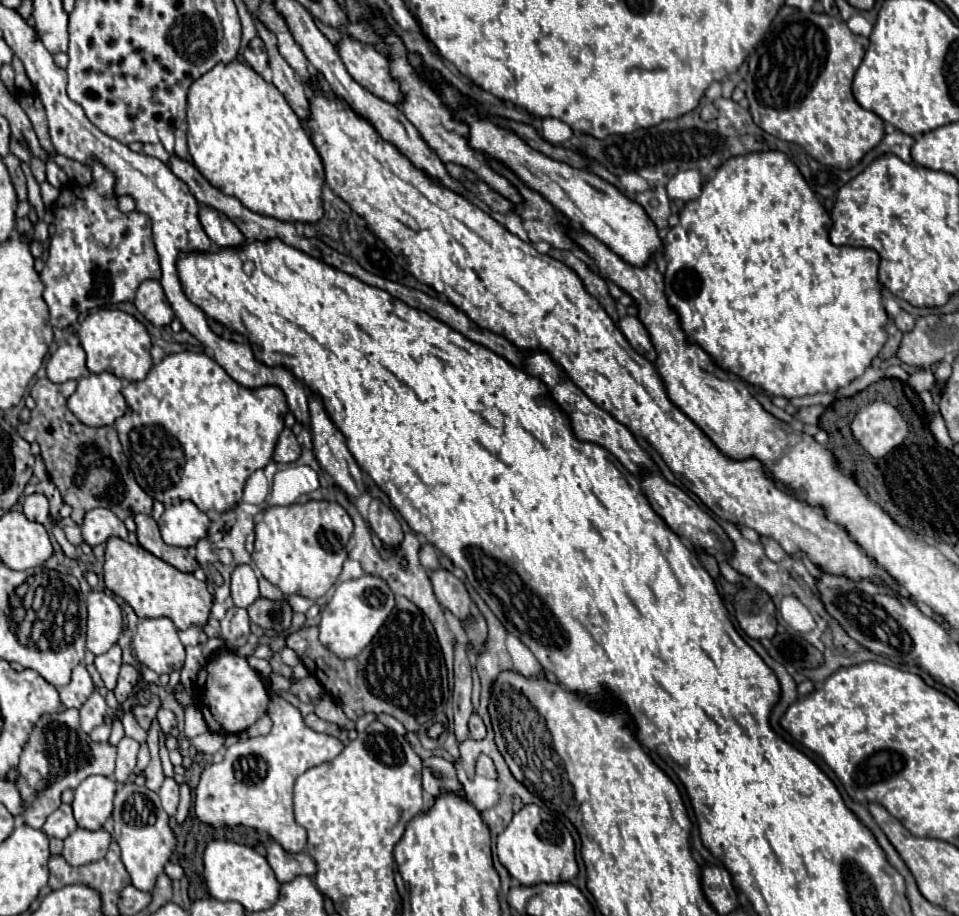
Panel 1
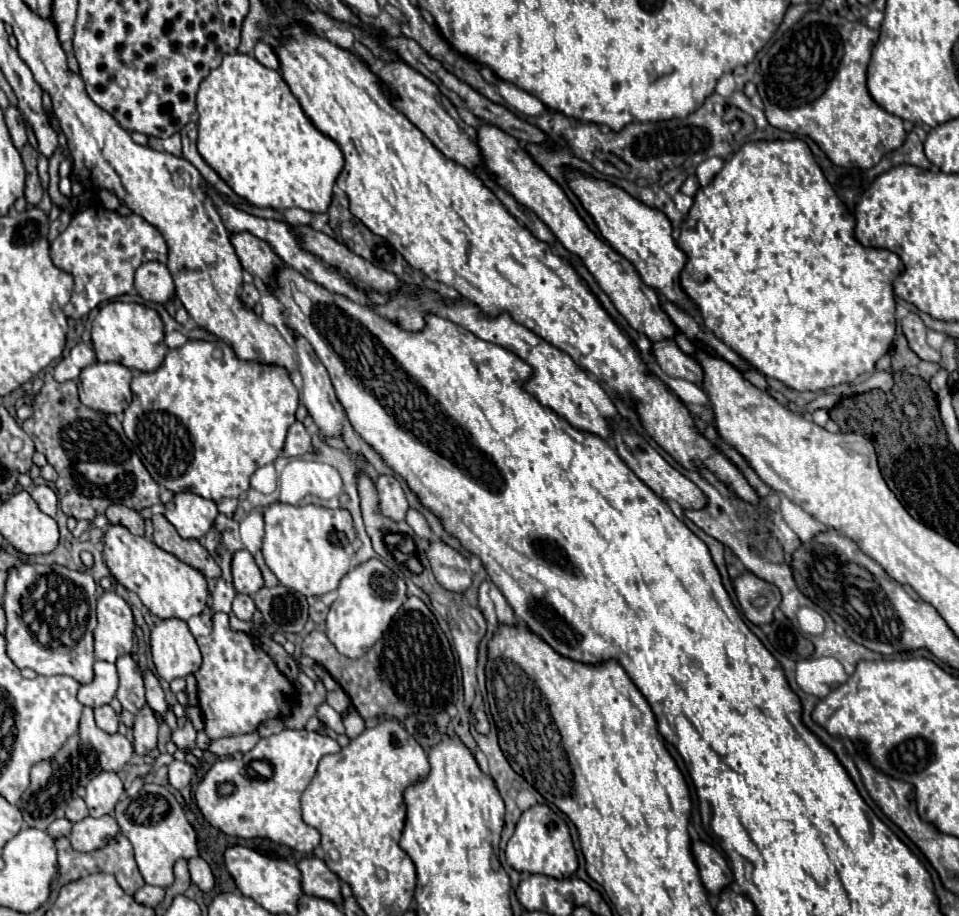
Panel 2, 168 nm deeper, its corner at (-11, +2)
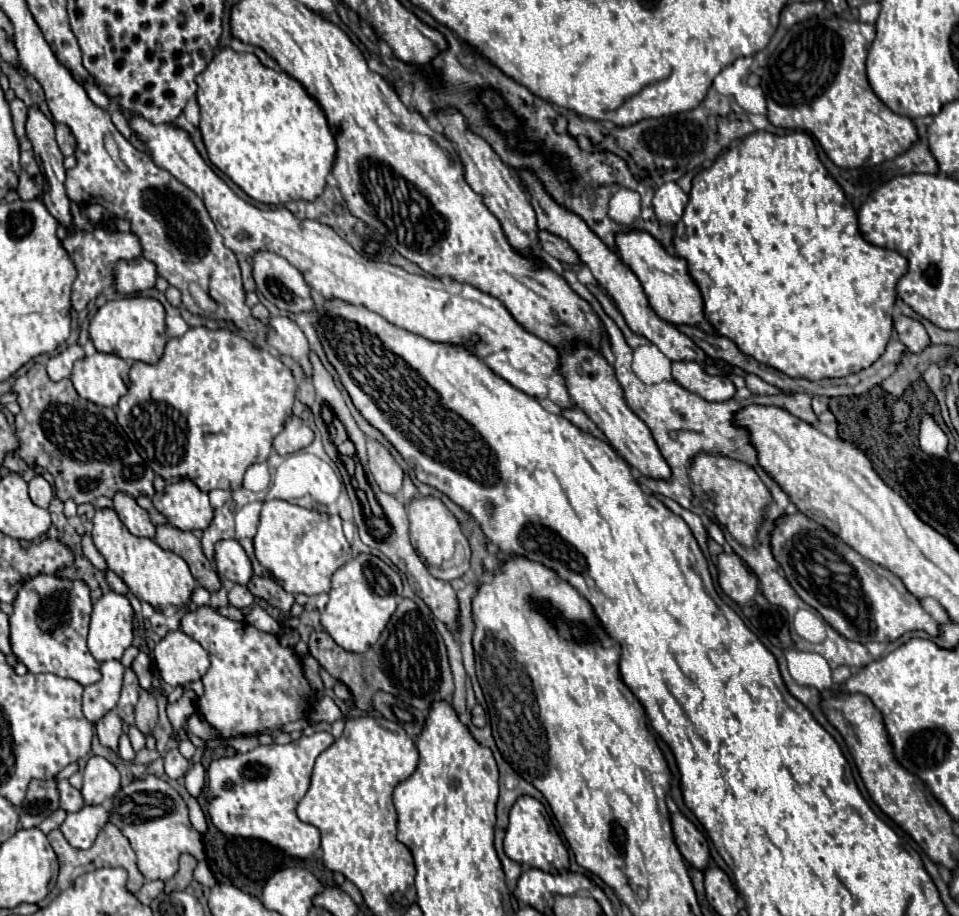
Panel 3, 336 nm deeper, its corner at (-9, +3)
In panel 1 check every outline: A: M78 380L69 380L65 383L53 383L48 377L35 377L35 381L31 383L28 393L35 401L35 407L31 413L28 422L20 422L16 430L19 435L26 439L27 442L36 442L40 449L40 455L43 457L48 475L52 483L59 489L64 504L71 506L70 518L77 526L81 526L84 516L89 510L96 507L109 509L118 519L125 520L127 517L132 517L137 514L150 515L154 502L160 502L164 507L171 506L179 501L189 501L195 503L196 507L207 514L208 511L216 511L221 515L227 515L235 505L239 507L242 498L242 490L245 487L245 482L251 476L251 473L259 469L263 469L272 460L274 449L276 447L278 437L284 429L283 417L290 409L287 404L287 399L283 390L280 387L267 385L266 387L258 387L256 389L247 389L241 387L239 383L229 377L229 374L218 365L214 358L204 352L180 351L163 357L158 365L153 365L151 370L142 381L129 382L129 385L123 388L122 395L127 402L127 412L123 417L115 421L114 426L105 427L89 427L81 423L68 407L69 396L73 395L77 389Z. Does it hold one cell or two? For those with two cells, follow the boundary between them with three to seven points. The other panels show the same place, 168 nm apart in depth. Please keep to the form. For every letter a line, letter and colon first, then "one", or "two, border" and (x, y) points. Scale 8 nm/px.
A: two, border (114, 425), (122, 452), (127, 457), (127, 462), (134, 479), (154, 501)

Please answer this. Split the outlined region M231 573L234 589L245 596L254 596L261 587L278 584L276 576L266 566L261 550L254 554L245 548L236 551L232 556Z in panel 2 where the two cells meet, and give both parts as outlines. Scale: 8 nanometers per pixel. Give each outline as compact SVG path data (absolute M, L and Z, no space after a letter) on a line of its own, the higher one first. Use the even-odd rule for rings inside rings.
M243 548L232 556L231 573L234 589L245 596L254 596L261 587L265 587L260 569L253 554Z
M261 550L254 552L253 557L257 567L260 569L262 578L264 579L264 585L266 587L275 587L276 584L278 584L276 576L274 576L274 573L266 566Z

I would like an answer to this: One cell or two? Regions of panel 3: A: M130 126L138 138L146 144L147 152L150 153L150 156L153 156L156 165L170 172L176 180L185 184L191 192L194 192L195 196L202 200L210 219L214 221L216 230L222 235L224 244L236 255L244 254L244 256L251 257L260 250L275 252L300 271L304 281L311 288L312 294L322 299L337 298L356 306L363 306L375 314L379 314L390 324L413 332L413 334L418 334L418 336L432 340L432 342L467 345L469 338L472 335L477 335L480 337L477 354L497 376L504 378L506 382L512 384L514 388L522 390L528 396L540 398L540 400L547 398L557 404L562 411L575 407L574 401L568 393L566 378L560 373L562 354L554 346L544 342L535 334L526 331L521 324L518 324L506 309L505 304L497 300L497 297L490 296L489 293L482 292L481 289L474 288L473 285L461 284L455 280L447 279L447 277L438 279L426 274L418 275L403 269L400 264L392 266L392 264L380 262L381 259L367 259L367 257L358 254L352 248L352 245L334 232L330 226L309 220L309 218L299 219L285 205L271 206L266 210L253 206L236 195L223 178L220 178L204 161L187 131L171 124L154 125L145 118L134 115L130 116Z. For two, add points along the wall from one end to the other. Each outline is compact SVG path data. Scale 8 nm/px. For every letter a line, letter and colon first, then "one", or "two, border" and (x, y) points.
A: one

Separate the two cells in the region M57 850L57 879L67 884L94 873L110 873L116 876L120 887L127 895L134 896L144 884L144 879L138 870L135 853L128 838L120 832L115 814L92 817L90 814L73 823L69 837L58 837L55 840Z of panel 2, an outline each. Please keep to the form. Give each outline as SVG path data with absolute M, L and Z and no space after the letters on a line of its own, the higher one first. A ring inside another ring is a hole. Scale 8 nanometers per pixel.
M90 814L73 823L69 841L76 852L91 853L104 848L120 832L115 814L92 817Z
M119 832L116 836L104 845L104 848L95 849L95 852L83 853L76 852L70 844L69 837L58 837L55 840L57 850L58 871L57 879L62 879L60 883L67 884L72 881L81 879L94 873L110 873L116 876L120 887L124 889L127 895L134 896L136 891L144 884L144 879L138 870L135 853L133 853L132 845L123 833Z

